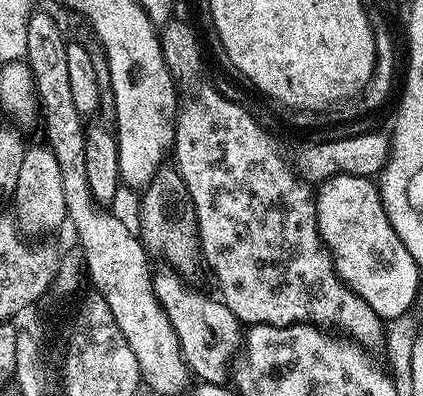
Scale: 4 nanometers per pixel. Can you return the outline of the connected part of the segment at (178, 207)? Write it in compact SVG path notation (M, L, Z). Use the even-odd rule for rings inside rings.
M164 167L155 174L151 184L142 190L143 196L143 233L141 240L152 254L160 253L172 266L180 267L186 261L200 256L199 232L195 227L195 212L191 199L187 196L178 169Z

